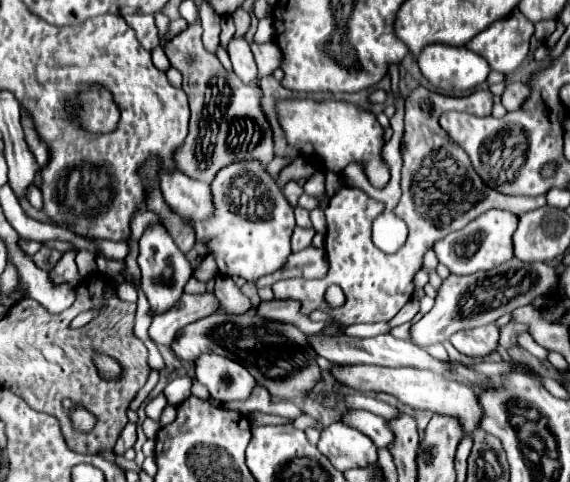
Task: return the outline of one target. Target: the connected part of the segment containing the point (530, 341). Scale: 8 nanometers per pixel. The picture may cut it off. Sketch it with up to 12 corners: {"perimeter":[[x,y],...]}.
{"perimeter":[[528,331],[518,333],[518,343],[532,355],[546,359],[540,347]]}

